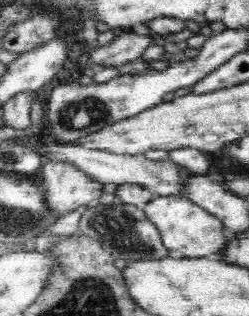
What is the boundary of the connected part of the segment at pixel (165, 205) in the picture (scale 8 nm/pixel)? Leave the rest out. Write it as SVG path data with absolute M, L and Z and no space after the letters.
M153 196L149 202L143 205L143 211L145 211L145 218L153 223L159 231L162 244L173 255L203 258L209 254L221 253L221 250L226 248L227 230L222 222L187 197Z

